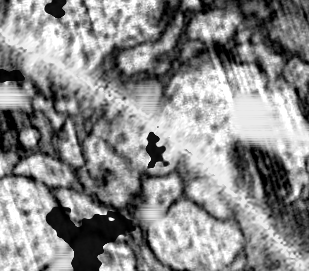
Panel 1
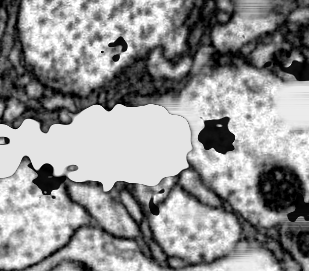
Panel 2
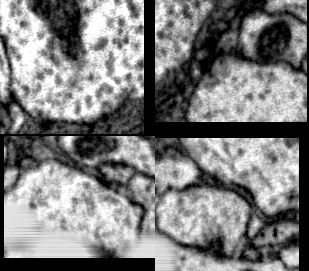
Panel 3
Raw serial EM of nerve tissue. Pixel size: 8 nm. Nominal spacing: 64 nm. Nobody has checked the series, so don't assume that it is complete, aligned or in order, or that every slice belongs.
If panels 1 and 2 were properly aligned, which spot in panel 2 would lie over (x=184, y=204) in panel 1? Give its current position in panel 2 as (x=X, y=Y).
(x=184, y=195)

